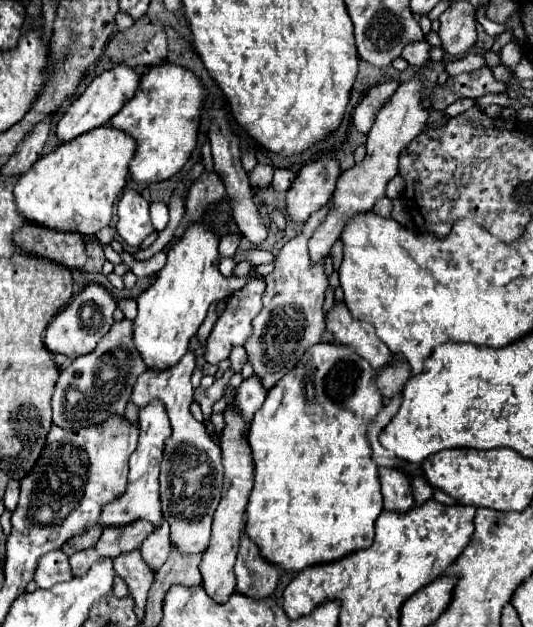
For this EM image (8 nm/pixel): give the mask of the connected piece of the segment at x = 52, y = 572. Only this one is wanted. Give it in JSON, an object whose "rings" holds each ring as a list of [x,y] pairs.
{"rings":[[[49,553],[41,557],[39,561],[39,567],[35,571],[35,583],[41,589],[49,589],[55,583],[59,583],[59,571],[55,569],[55,557],[49,557]]]}

